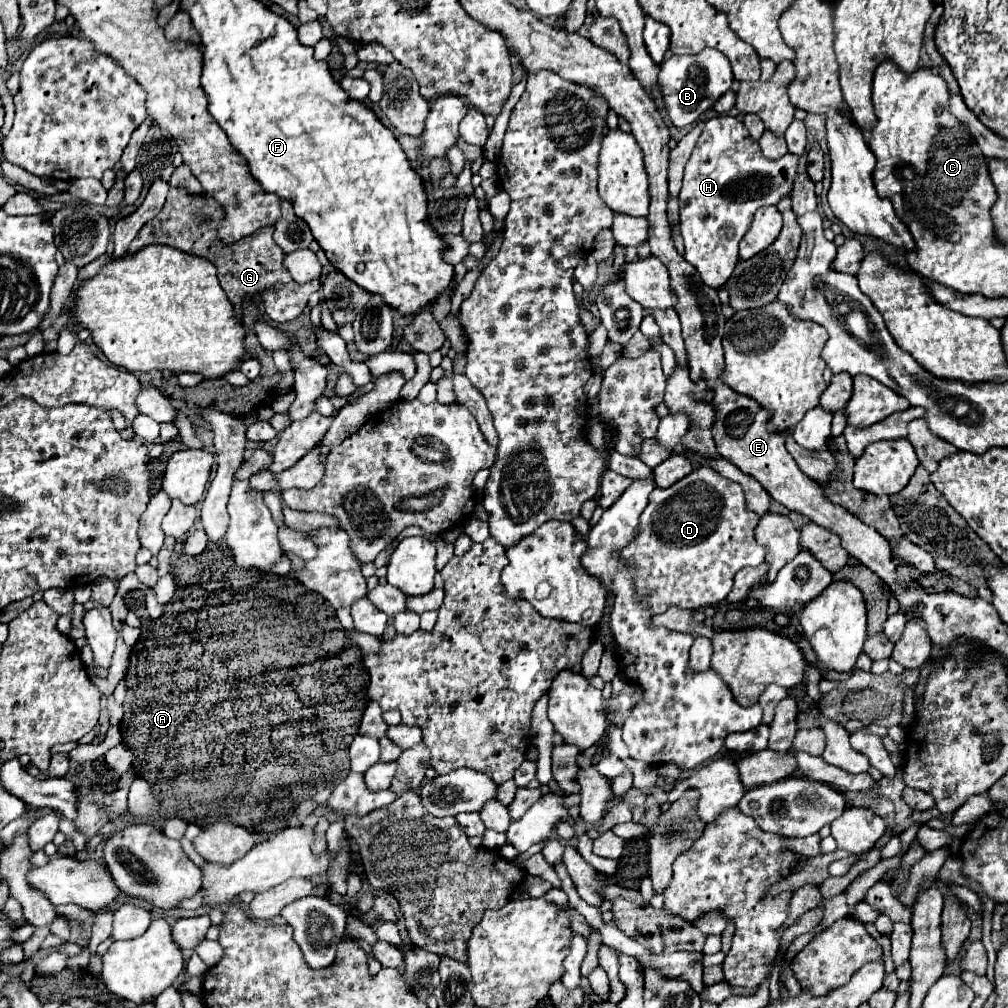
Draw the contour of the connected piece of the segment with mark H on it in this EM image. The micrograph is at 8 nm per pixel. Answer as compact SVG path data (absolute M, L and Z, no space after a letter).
M729 114L715 116L705 122L697 146L685 166L683 188L679 194L679 204L681 204L679 228L685 240L685 260L691 266L695 266L705 286L721 288L729 280L735 264L739 262L739 242L747 234L755 212L763 206L775 206L785 196L791 194L797 176L797 164L799 160L793 154L785 154L785 158L779 160L767 160L761 154L759 144L749 136L743 122L739 122Z

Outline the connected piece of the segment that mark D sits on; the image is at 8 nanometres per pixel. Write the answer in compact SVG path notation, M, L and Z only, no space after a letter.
M701 466L697 470L693 470L689 476L685 476L681 482L675 482L673 486L669 488L655 488L649 496L649 504L645 508L645 512L641 514L641 530L639 530L639 536L623 550L623 556L627 560L633 562L631 570L633 570L633 576L635 576L635 584L637 584L637 592L639 594L649 594L649 606L655 614L661 614L661 612L667 612L671 606L677 606L677 608L689 608L689 610L695 610L695 608L701 608L701 606L709 606L709 604L717 604L721 600L727 598L727 594L731 592L733 588L733 576L737 574L737 570L741 570L743 566L759 566L765 558L765 548L759 546L753 538L753 530L759 522L759 516L753 514L747 506L745 506L745 496L743 496L743 490L739 484L723 478L721 474L717 474L715 470L707 468L707 466Z

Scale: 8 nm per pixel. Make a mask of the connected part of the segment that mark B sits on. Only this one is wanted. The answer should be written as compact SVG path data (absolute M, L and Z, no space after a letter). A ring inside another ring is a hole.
M703 50L697 56L673 56L661 64L659 72L659 86L663 94L663 102L667 114L677 128L691 126L699 122L701 114L705 114L727 90L731 90L733 72L729 60L719 50ZM691 68L697 68L697 74L691 74Z

